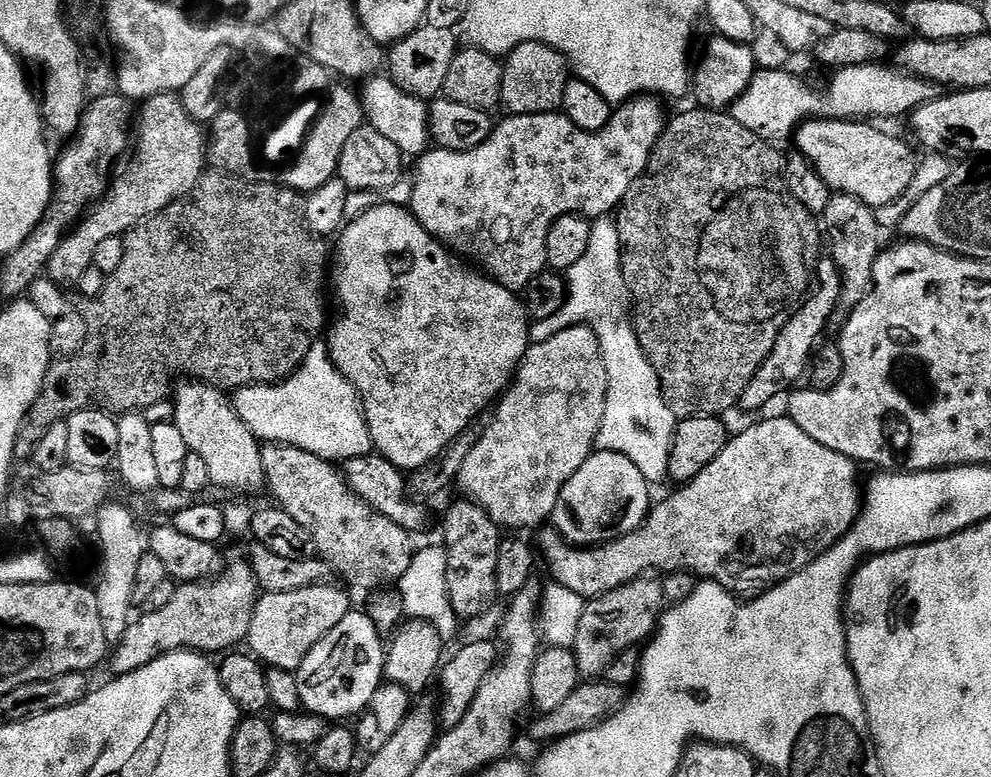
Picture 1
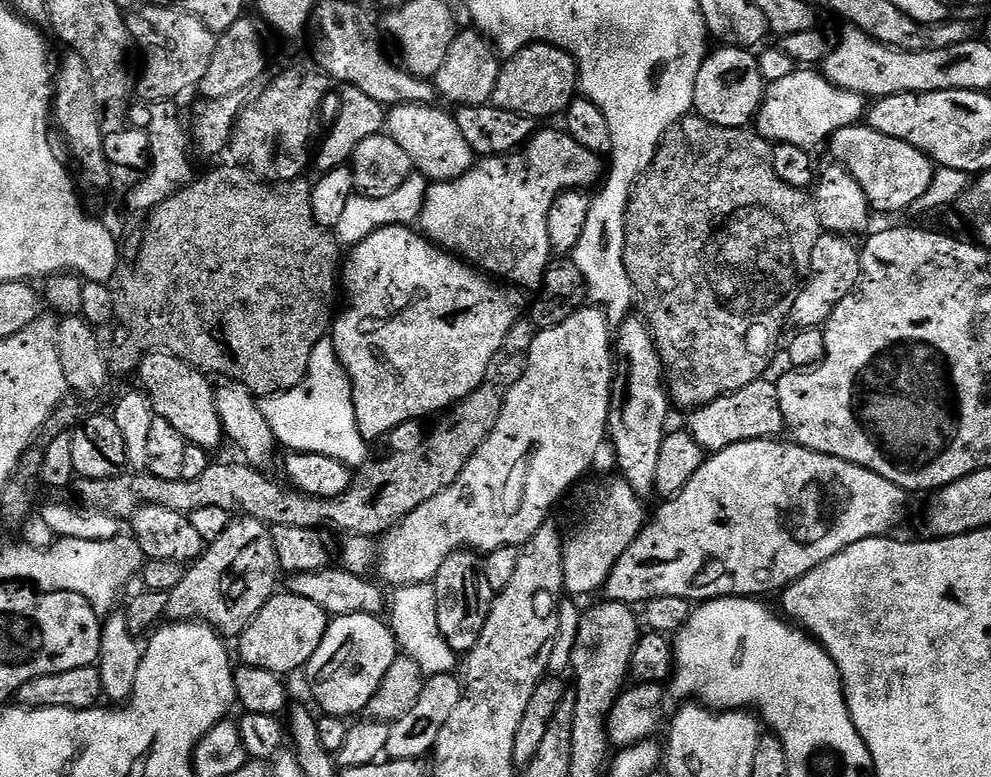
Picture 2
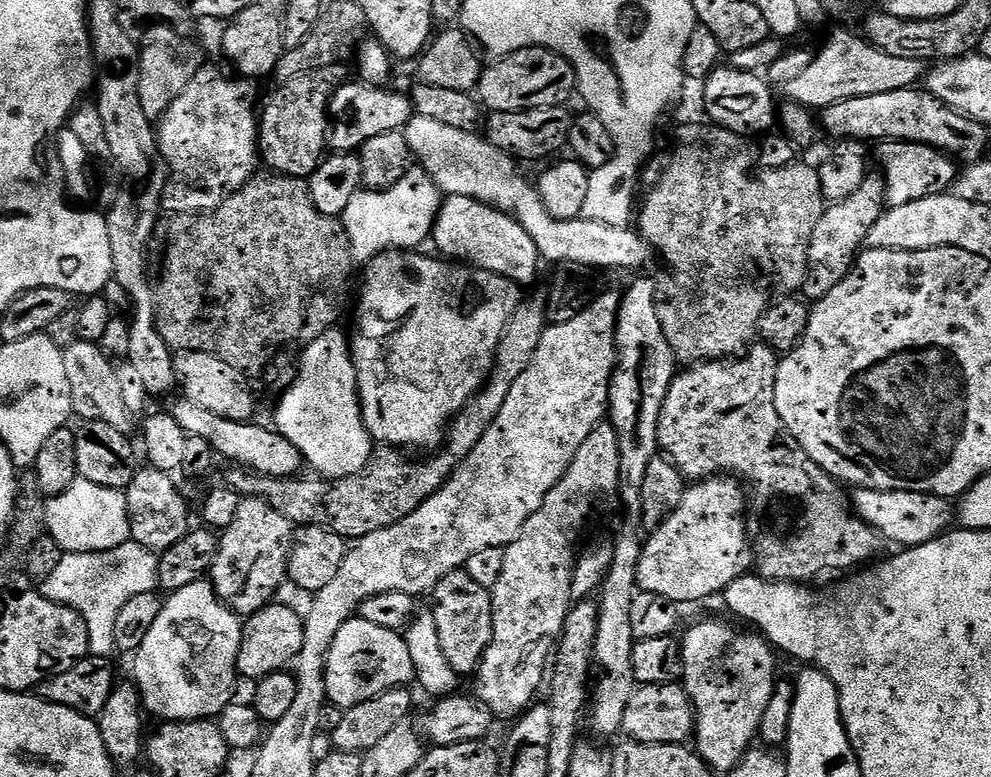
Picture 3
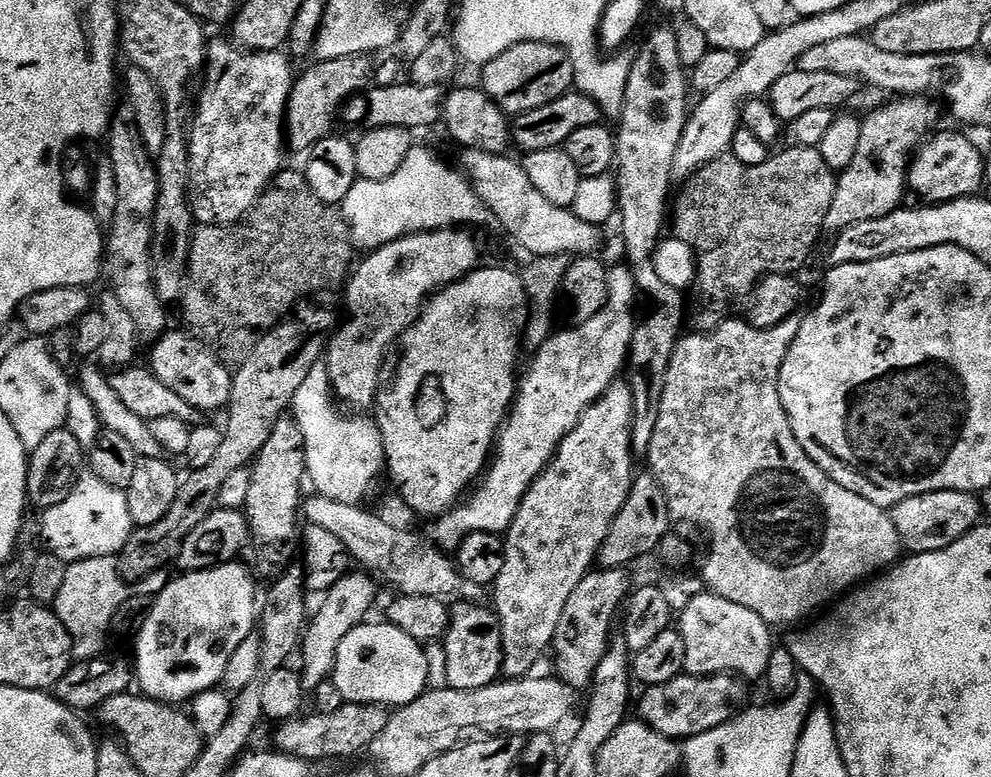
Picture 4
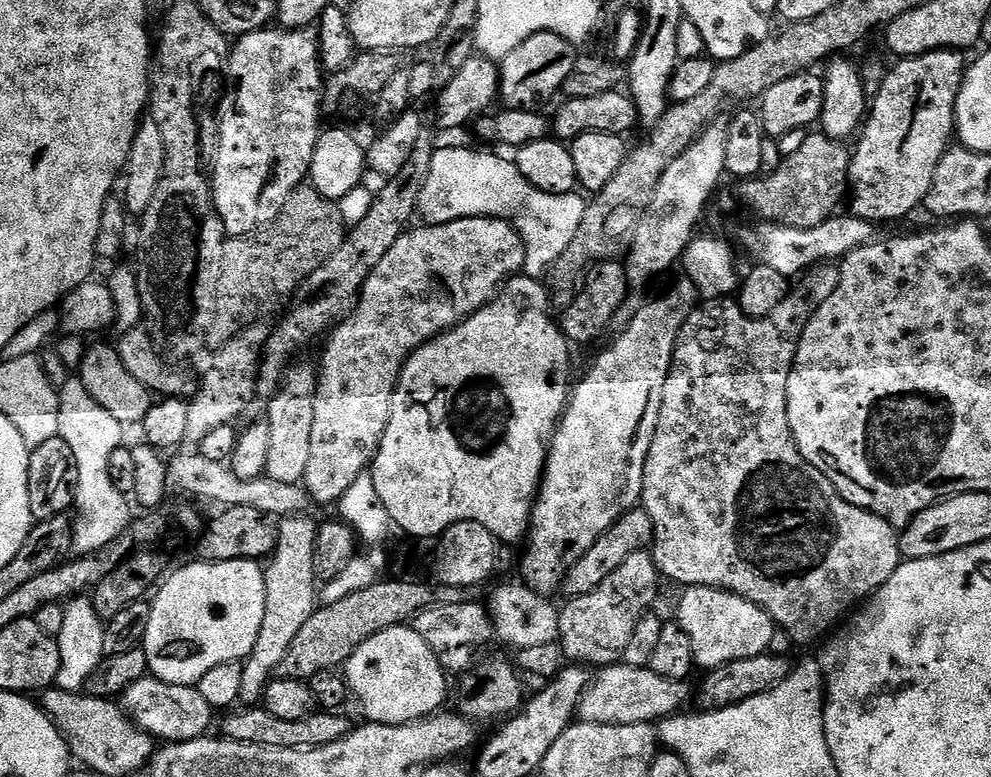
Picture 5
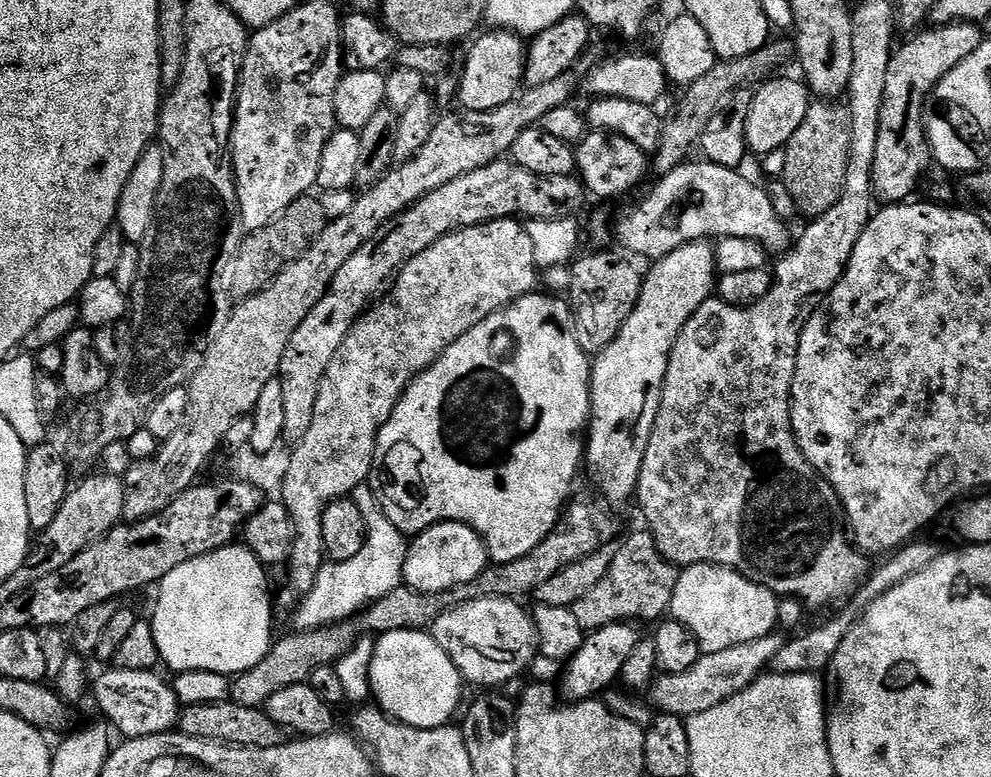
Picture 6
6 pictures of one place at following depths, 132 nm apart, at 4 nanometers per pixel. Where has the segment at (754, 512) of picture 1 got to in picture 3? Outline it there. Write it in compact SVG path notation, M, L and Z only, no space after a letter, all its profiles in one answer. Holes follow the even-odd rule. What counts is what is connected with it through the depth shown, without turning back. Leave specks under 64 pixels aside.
M721 474L693 483L678 507L645 539L637 585L639 591L662 594L662 598L687 606L715 592L723 593L749 568L746 492L735 479ZM858 488L850 496L852 507L860 519L871 525L881 537L893 540L904 548L916 548L936 540L949 531L954 524L954 508L943 496L935 496L929 492L907 492L906 490L870 490Z

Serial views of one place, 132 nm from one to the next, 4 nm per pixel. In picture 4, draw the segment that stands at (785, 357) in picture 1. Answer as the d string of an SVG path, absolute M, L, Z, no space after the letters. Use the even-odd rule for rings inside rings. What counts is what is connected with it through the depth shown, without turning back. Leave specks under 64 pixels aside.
M905 96L891 102L863 117L854 162L839 173L836 181L834 202L830 202L830 214L826 214L824 223L825 233L839 234L858 222L888 216L905 203L910 158L933 135L940 112L926 96Z

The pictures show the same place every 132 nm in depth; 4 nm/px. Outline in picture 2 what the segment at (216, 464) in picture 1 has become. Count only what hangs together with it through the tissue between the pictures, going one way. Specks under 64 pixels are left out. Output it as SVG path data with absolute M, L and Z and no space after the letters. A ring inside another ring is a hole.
M159 350L147 353L141 359L138 371L153 413L166 418L166 422L170 422L170 426L174 426L174 430L178 430L178 434L182 434L189 444L215 450L220 443L225 443L226 437L218 414L214 384L211 384L213 381L205 373L177 356Z

